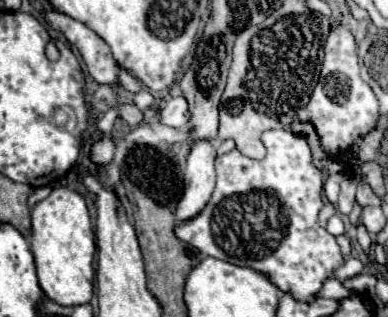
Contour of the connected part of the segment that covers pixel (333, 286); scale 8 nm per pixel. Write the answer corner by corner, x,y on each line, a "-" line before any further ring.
327,279
327,281
323,281
323,287
317,291
317,297
325,297
325,299
341,299
341,297
347,297
349,293
353,293
353,291
349,291
349,289
345,289
343,285
341,285
341,281
337,281
337,279

